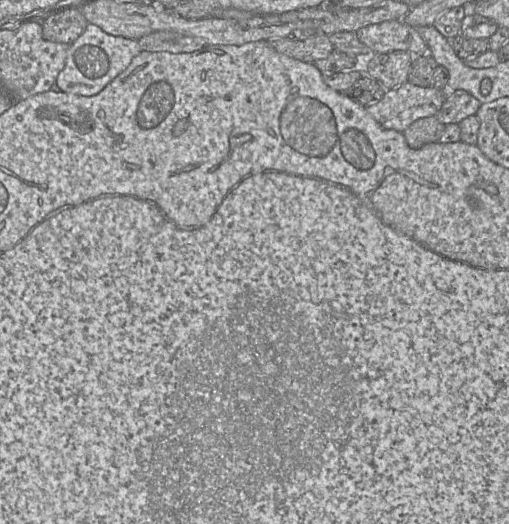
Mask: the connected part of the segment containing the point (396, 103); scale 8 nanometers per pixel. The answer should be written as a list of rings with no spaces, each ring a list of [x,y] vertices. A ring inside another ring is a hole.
[[[406,82],[386,90],[378,102],[365,108],[382,127],[403,132],[414,121],[434,116],[440,110],[446,93],[433,86],[420,87]]]

